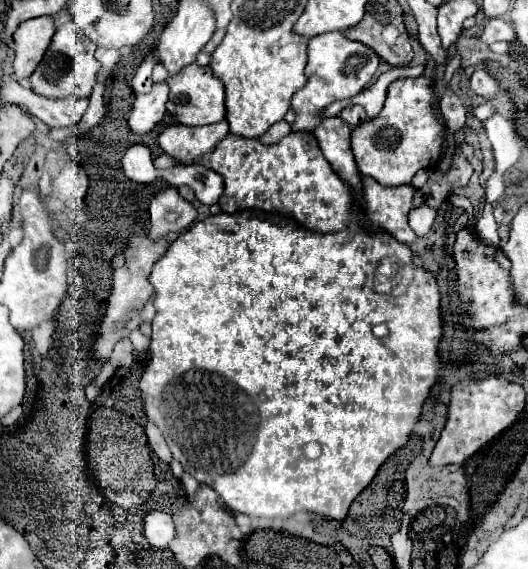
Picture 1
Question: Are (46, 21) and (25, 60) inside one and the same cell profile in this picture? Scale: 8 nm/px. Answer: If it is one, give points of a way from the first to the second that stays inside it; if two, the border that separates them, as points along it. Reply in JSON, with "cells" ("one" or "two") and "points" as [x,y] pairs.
{"cells":"one","points":[[31,38]]}

